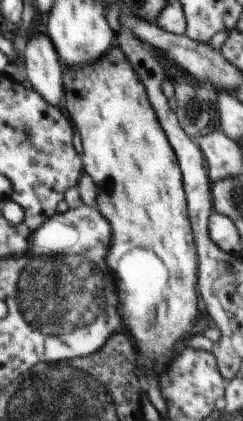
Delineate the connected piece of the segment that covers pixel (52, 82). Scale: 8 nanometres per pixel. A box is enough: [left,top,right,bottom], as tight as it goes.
[23,31,64,107]

